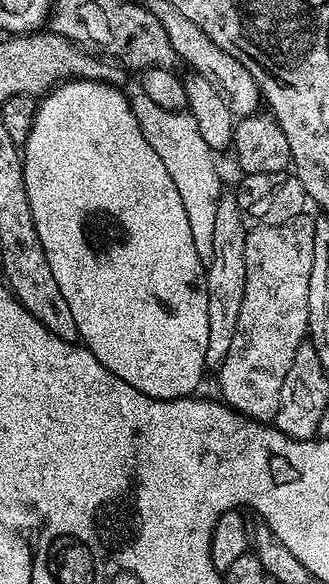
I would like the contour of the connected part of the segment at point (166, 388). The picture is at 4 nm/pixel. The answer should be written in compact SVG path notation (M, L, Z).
M72 79L68 83L59 83L39 102L32 133L21 148L24 189L28 193L28 205L32 209L32 221L36 221L36 233L40 233L40 245L44 245L44 257L48 257L52 277L56 277L56 285L60 285L60 293L64 293L68 309L72 309L72 317L76 321L82 346L93 353L96 361L104 365L104 369L116 373L120 381L128 381L132 389L153 399L185 399L197 392L194 390L201 385L202 374L207 374L208 371L205 361L208 346L207 268L200 261L200 253L196 253L192 229L188 226L188 212L184 210L184 201L180 201L176 184L172 182L168 168L165 167L164 161L160 161L156 149L148 145L131 100L126 100L122 90L121 86L113 83Z

